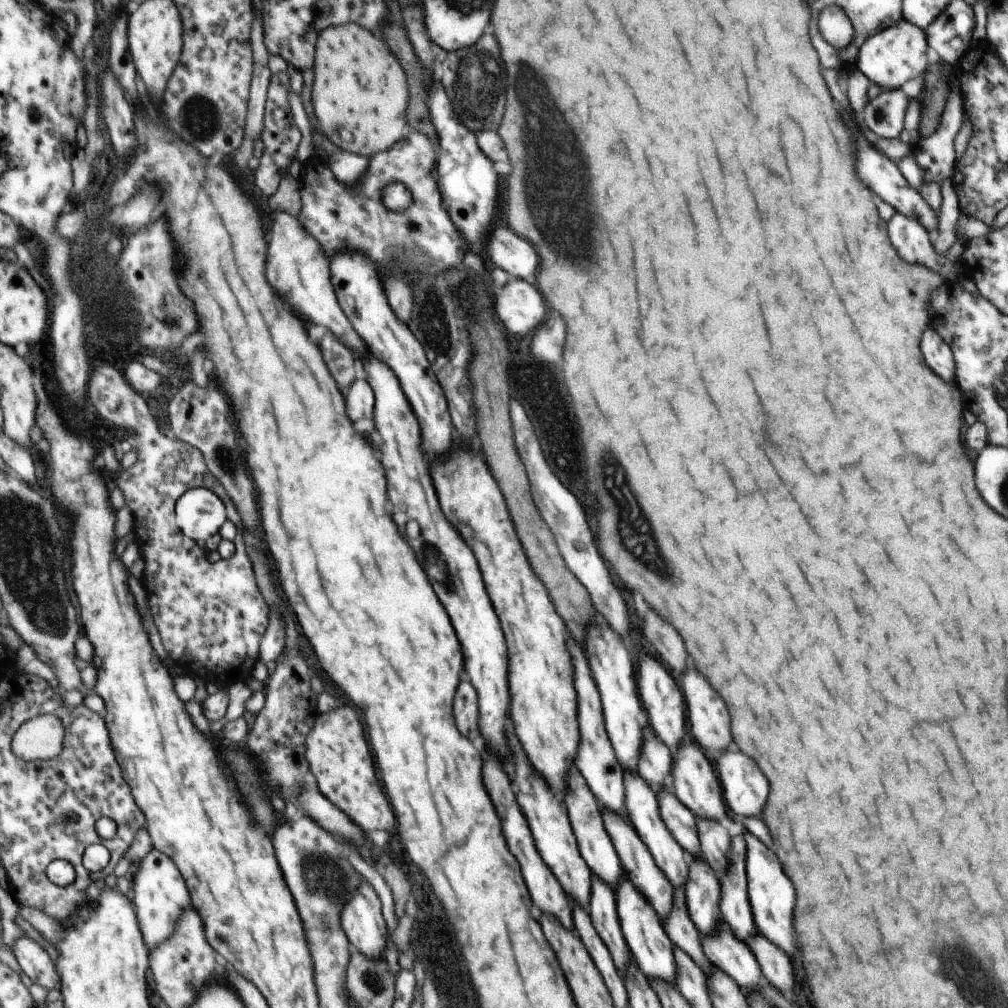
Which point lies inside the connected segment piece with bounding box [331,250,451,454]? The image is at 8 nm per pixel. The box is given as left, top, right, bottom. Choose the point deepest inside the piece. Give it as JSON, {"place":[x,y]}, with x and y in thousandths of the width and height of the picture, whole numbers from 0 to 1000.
{"place":[352,277]}

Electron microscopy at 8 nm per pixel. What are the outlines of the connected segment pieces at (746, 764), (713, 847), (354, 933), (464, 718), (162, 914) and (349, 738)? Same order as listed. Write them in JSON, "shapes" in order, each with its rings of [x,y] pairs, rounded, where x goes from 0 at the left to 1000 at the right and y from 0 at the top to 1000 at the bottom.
{"shapes":[[[[721,744],[715,747],[710,757],[727,812],[755,810],[761,792],[761,774],[749,756],[735,746]]],[[[689,813],[695,851],[708,863],[710,869],[719,865],[724,830],[721,823],[705,813]]],[[[358,868],[350,891],[338,903],[338,921],[351,942],[362,950],[376,952],[382,942],[382,917],[376,893],[368,877]]],[[[463,675],[455,679],[455,690],[451,690],[451,714],[455,714],[455,726],[469,734],[475,730],[473,726],[473,687],[467,683]]],[[[154,841],[131,861],[129,868],[132,872],[130,892],[137,907],[143,933],[150,942],[154,942],[174,927],[180,907],[192,900],[188,882],[186,881],[185,873],[174,855]]],[[[340,700],[316,710],[304,734],[304,752],[317,786],[338,802],[361,827],[366,823],[388,823],[392,819],[388,800],[372,772],[360,720],[350,700]]]]}

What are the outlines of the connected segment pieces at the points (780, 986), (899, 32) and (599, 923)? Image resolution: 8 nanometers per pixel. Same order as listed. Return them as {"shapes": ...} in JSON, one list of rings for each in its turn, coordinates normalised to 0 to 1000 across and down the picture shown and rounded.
{"shapes":[[[[752,925],[741,931],[740,938],[763,976],[775,986],[783,984],[787,980],[787,964],[785,964],[785,956],[783,956],[783,949],[779,943],[764,936]]],[[[895,18],[860,38],[853,47],[849,47],[851,57],[847,66],[875,89],[892,88],[896,81],[906,79],[920,70],[920,45],[918,32]]],[[[588,869],[582,904],[590,925],[600,936],[608,956],[616,967],[624,952],[623,940],[615,922],[609,883],[593,869]]]]}

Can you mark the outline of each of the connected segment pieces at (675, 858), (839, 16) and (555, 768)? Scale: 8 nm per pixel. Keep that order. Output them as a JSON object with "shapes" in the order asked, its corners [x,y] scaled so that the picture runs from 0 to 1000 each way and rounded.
{"shapes":[[[[617,765],[620,776],[620,799],[623,814],[628,818],[632,829],[646,846],[652,861],[658,865],[668,881],[678,878],[683,866],[682,850],[679,843],[670,835],[654,810],[651,788],[647,782],[630,765]]],[[[828,3],[820,6],[813,14],[813,24],[811,24],[813,36],[820,40],[820,44],[826,45],[830,50],[842,46],[848,41],[845,24],[833,6]]],[[[455,444],[443,454],[428,456],[428,468],[432,468],[432,484],[436,484],[439,508],[447,512],[447,520],[451,518],[451,524],[455,524],[455,528],[463,532],[463,540],[467,540],[483,591],[501,631],[511,730],[519,734],[519,742],[523,742],[523,750],[527,750],[527,760],[543,782],[560,790],[563,766],[572,746],[571,687],[564,648],[561,645],[561,617],[551,609],[541,580],[529,569],[501,506],[497,488],[479,454],[465,444]]]]}

